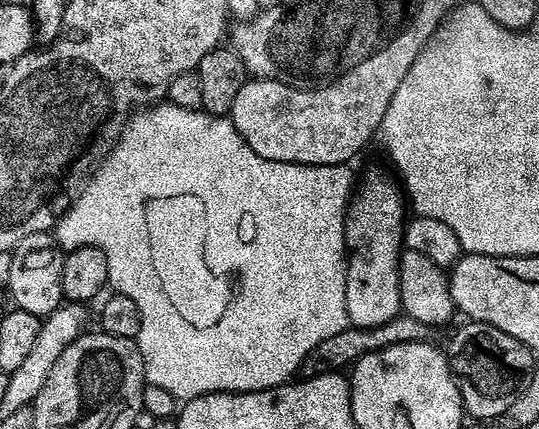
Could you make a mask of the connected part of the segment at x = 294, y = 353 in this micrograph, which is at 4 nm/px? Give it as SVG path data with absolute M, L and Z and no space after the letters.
M167 100L153 105L151 108L140 108L129 117L124 123L124 131L120 134L120 139L112 145L112 149L104 155L102 161L93 169L86 185L76 195L76 200L72 207L56 222L54 227L55 245L59 246L61 251L77 250L83 246L97 246L106 256L106 268L108 269L108 286L115 293L130 296L134 304L138 304L138 316L140 317L140 331L135 338L136 347L140 350L140 355L144 361L144 377L147 385L166 388L178 400L187 400L197 398L203 394L245 394L255 390L273 390L276 386L283 386L299 371L300 365L306 360L306 356L316 349L322 340L327 340L329 336L338 336L350 325L348 313L346 312L345 288L346 288L346 251L344 249L344 215L348 209L350 195L353 193L353 186L350 186L350 178L344 166L307 166L306 164L290 164L289 162L279 162L278 160L266 160L254 152L242 140L238 128L234 128L231 117L221 116L219 114L208 114L203 110L191 110L190 108L178 108L178 104Z

